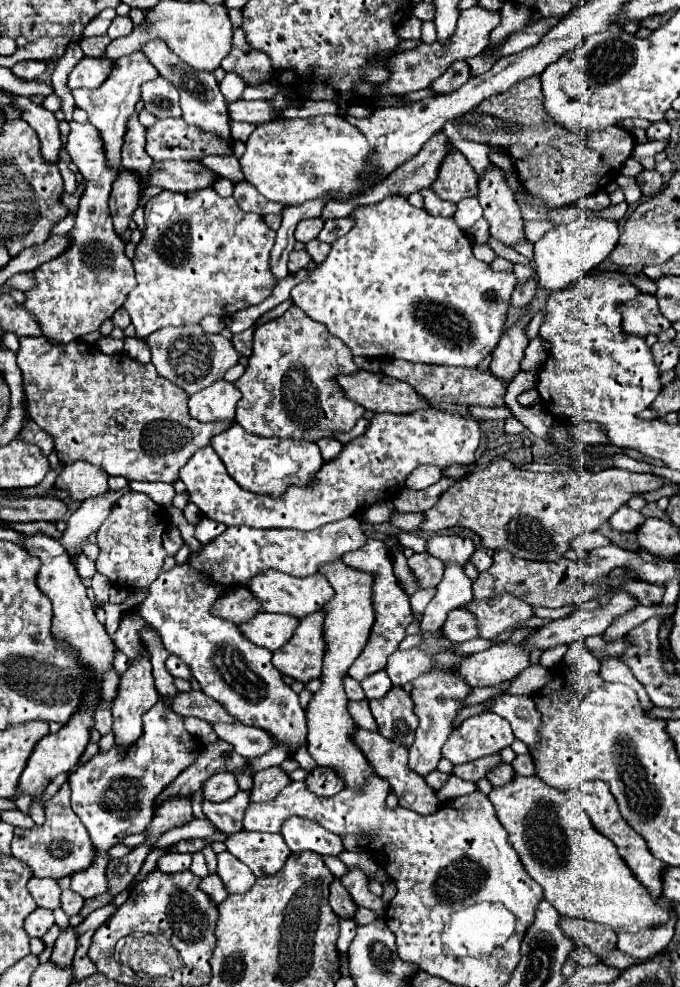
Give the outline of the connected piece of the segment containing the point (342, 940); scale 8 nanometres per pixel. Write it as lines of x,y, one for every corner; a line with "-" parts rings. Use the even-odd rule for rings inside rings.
340,920
340,936
338,936
338,952
346,954
350,942
356,936
356,922
354,920

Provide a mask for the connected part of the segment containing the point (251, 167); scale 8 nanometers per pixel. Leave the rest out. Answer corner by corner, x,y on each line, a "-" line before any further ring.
336,114
296,120
276,118
268,124
256,126
256,130
250,134
246,142
246,152
240,156
240,168
244,172
244,178
252,186
256,186
256,190
262,196
282,206
300,206
308,200
322,198
326,192
331,192
331,200
345,201
362,195
380,182
376,174
368,171
367,160
371,150
364,134
360,134
356,126
348,124
344,118
338,118

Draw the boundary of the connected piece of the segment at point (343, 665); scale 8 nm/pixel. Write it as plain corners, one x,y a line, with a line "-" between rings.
342,560
328,562
320,566
320,572
330,580
334,588
334,598
324,606
326,620
324,620
324,638
328,642
324,668
322,668
322,688
314,694
310,704
306,706
308,718
308,752
320,766
334,768
346,782
346,788
356,788
368,774
372,774
372,766
362,756
362,752
352,744
350,734
354,732
356,724
352,722
346,710
346,694
342,686
342,676
348,672
350,664
358,658
362,648
366,646
370,628
374,624
374,610
372,610
372,576
360,570
352,570
344,566

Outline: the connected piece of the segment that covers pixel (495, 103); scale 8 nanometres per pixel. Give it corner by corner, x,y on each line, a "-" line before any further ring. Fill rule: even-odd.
540,76
526,78
524,82
518,82
506,92
490,96
480,106
476,106
462,118
456,119
455,126
462,138
486,142
492,146
496,144
504,148
516,168
520,184
534,198
542,200
544,204
552,208
574,204
588,194
604,190
604,186
620,174
622,164
626,162
626,158
630,158
632,148
634,148
632,134
620,126
610,126
590,136
578,136
554,124
554,120
544,112
-
480,114
495,116
512,122
514,126
507,131
488,133
464,121
464,119
471,116
477,117
-
518,124
520,124
520,129

